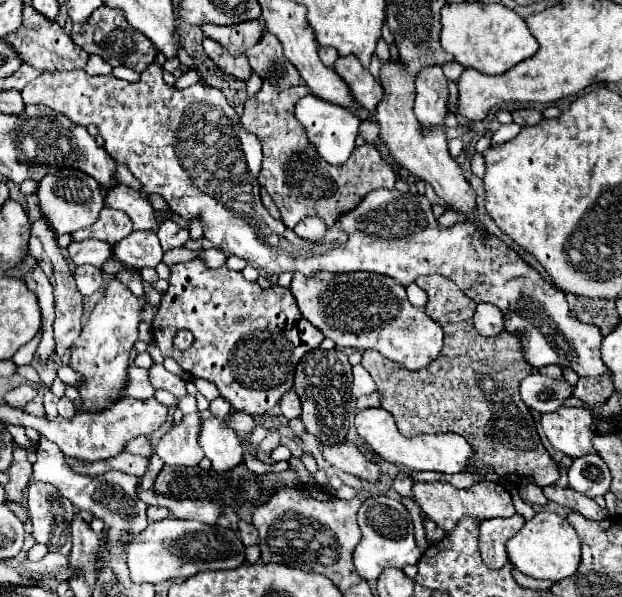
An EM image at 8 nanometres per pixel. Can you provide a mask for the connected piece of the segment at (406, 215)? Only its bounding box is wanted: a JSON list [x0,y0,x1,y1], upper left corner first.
[21,63,606,377]

